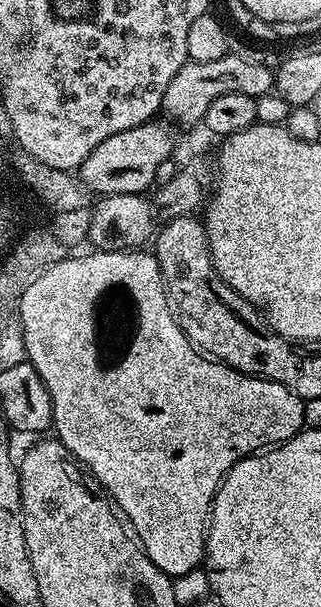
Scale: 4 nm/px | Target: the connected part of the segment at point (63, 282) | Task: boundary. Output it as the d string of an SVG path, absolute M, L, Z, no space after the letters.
M142 248L99 249L94 253L98 254L82 254L79 258L69 256L60 260L43 274L38 280L38 286L34 286L30 294L26 294L26 299L18 298L26 357L36 368L36 372L40 372L40 380L44 380L50 393L54 409L52 430L58 441L65 444L70 455L78 459L92 475L93 481L109 495L115 507L124 515L134 537L141 542L142 550L150 557L152 564L156 564L156 568L170 575L171 579L176 579L203 565L210 505L214 502L214 493L222 483L222 477L241 458L257 455L263 448L277 447L303 429L303 399L296 397L288 388L284 388L284 384L272 382L269 378L256 378L253 374L241 374L231 366L225 366L223 362L203 354L182 331L177 318L174 317L170 300L166 296L166 286L162 283L160 264L153 253Z

